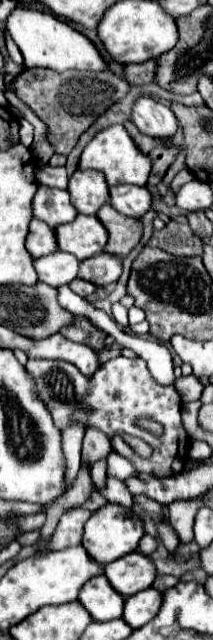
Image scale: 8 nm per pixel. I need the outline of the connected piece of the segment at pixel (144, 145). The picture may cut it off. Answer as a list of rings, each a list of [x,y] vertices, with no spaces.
[[[131,121],[125,123],[125,129],[131,135],[131,139],[135,141],[135,145],[139,147],[139,151],[143,151],[143,155],[147,155],[153,161],[153,169],[151,169],[147,187],[155,187],[161,181],[161,177],[165,175],[165,171],[169,169],[169,165],[173,163],[177,149],[173,147],[173,143],[159,143],[157,139],[147,139],[147,135],[139,133],[139,129]]]

